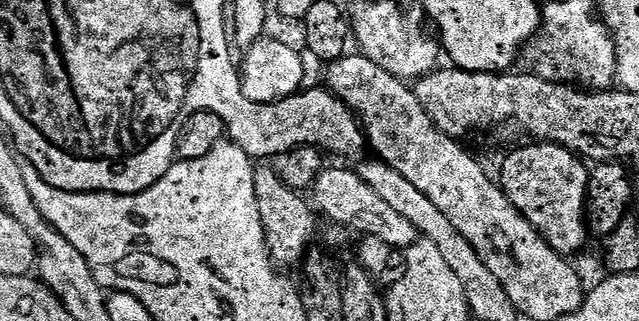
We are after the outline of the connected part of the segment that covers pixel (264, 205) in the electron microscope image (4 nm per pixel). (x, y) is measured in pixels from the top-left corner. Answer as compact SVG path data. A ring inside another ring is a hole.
M270 164L256 168L255 196L258 198L259 214L262 216L263 230L267 236L268 252L273 261L280 266L297 265L307 253L308 244L316 232L317 213L313 205L304 200L304 196L286 186ZM308 246L308 247L307 247Z

